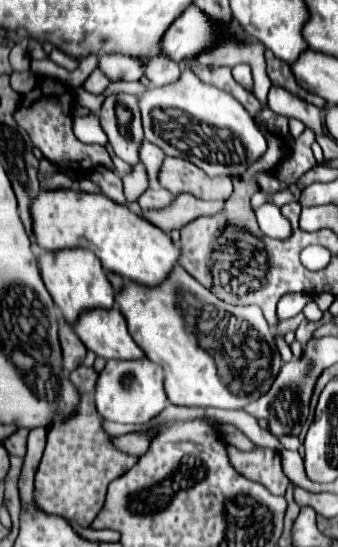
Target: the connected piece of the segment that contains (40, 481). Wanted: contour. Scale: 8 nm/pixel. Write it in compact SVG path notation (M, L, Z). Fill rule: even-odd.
M82 366L70 372L70 382L80 394L76 410L66 416L62 422L54 422L48 430L48 444L40 460L38 472L34 476L34 504L46 514L56 514L66 520L76 520L80 526L90 528L98 512L104 508L108 484L128 472L138 458L126 456L108 440L108 434L102 430L102 418L94 408L94 378L82 378Z

